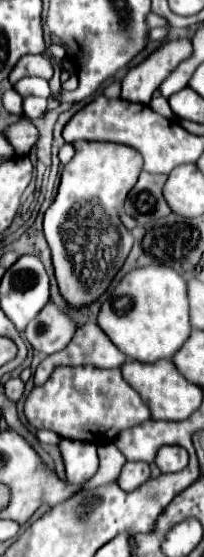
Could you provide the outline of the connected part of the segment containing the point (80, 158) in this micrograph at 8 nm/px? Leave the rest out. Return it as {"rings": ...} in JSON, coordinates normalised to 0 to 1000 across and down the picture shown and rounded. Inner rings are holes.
{"rings":[[[358,253],[368,278],[309,300],[270,361],[221,379],[211,415],[260,454],[299,530],[368,551],[466,540],[623,465],[652,425],[574,390],[574,375],[701,303],[691,275],[632,260],[515,253]]]}

